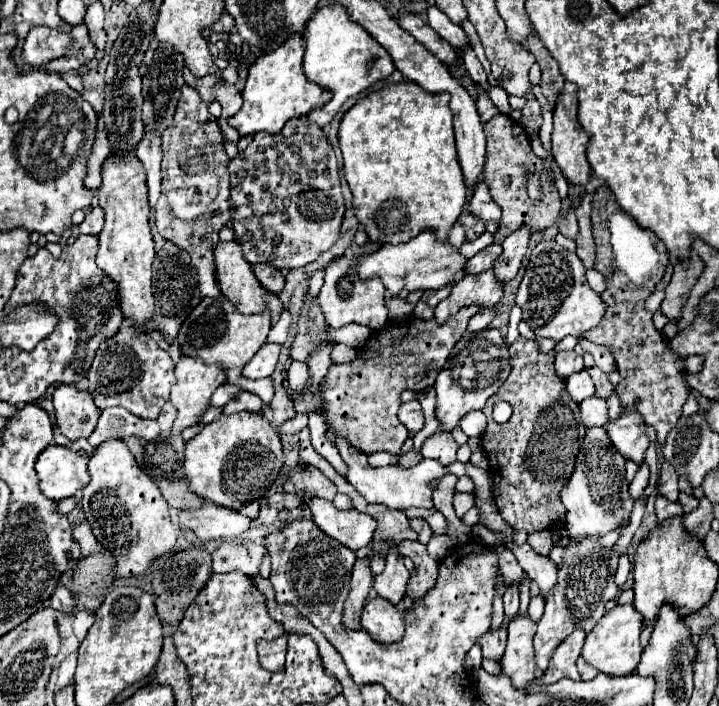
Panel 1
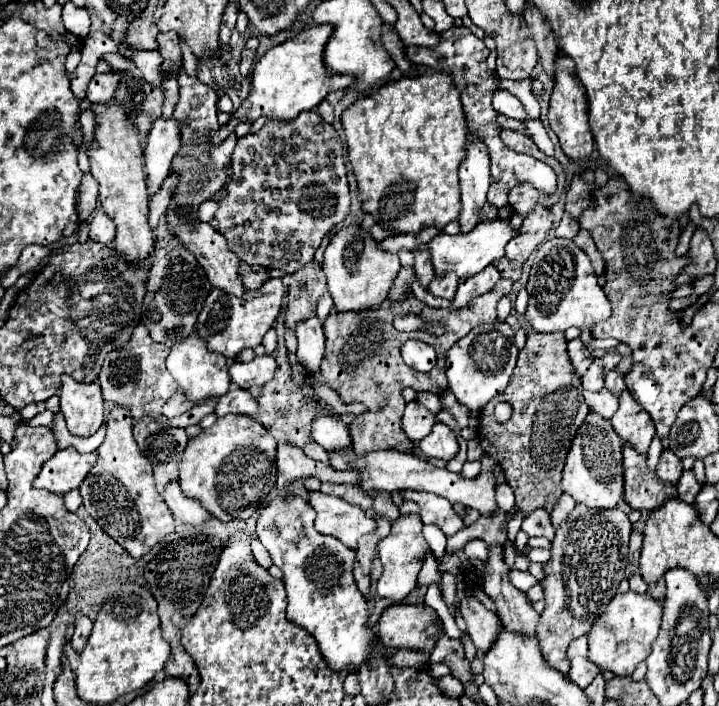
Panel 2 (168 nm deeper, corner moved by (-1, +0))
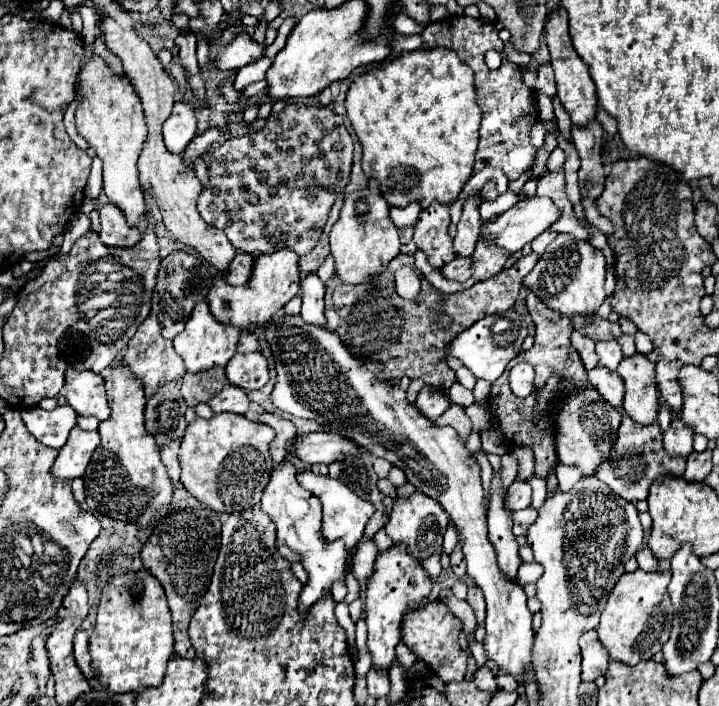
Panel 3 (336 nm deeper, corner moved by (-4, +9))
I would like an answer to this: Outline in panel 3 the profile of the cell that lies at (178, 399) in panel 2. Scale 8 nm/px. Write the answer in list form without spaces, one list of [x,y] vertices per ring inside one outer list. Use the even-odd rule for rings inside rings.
[[[215,367],[211,371],[203,371],[203,373],[187,373],[183,377],[183,387],[181,393],[187,399],[189,407],[195,407],[197,403],[209,401],[213,395],[217,395],[223,387],[225,387],[227,379],[223,373],[223,367]]]

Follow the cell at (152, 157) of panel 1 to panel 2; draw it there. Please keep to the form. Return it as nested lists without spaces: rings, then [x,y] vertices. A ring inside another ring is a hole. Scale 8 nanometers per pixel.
[[[158,118],[144,144],[144,162],[146,162],[146,176],[150,192],[158,192],[168,176],[172,156],[180,150],[180,130],[176,120]]]

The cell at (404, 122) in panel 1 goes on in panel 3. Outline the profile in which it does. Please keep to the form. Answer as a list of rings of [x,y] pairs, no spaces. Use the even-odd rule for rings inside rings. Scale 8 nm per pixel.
[[[445,47],[417,49],[391,57],[381,67],[359,75],[347,91],[347,115],[363,145],[363,171],[367,177],[377,173],[411,173],[411,185],[397,185],[395,191],[383,193],[389,205],[405,207],[417,201],[423,209],[433,201],[451,203],[461,193],[465,181],[473,175],[477,131],[481,123],[481,109],[473,87],[473,71]]]

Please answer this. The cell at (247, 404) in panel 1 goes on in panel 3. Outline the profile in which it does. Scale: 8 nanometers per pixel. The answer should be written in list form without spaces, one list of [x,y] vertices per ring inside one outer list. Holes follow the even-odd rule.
[[[225,385],[221,393],[217,393],[213,399],[207,401],[207,405],[213,409],[213,413],[237,413],[237,415],[245,415],[247,413],[247,393],[239,387],[233,385]]]

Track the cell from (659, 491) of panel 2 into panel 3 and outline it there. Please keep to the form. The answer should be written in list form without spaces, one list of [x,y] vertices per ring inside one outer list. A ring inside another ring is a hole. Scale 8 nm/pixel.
[[[621,411],[621,415],[623,415],[623,421],[617,431],[617,439],[613,443],[611,455],[597,467],[595,477],[607,483],[619,497],[635,503],[639,499],[647,499],[651,483],[663,473],[657,461],[675,461],[677,457],[671,457],[665,453],[661,443],[661,427],[657,421],[651,425],[637,425],[625,411]],[[643,463],[645,463],[645,471],[643,471]]]

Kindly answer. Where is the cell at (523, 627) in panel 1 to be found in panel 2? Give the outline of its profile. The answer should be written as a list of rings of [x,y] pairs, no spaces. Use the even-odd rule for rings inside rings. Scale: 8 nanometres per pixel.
[[[490,548],[490,560],[484,566],[486,594],[496,602],[498,616],[508,632],[534,638],[540,615],[532,608],[528,596],[508,582],[508,570],[502,548]]]

